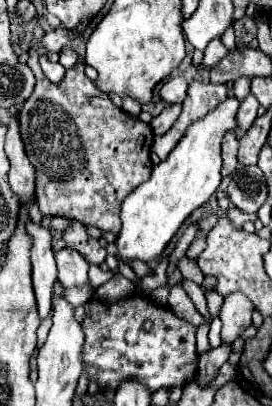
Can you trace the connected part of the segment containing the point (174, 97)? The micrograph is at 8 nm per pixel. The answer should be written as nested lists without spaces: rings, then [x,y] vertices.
[[[175,76],[171,80],[167,80],[161,86],[161,98],[167,104],[175,104],[175,102],[183,102],[187,96],[187,80],[183,76]]]

